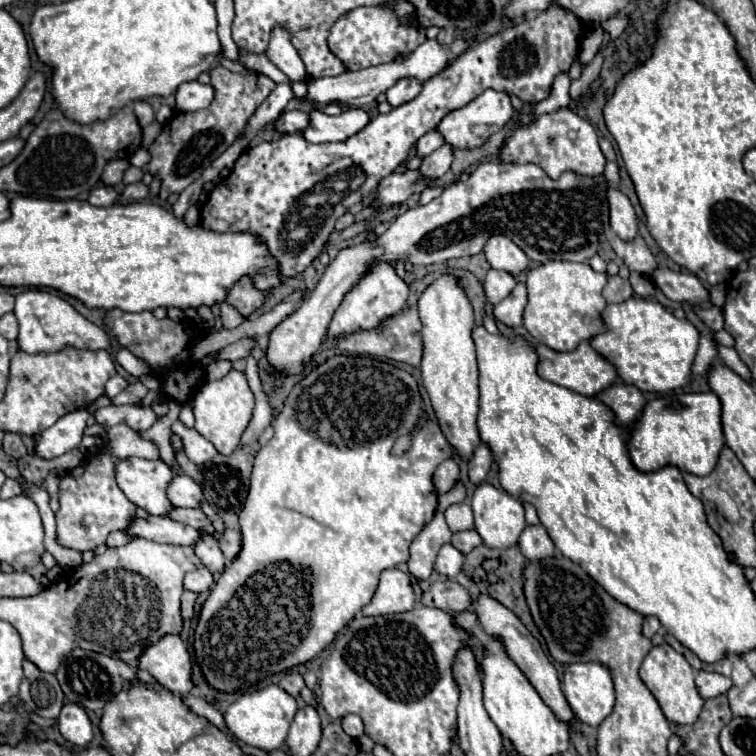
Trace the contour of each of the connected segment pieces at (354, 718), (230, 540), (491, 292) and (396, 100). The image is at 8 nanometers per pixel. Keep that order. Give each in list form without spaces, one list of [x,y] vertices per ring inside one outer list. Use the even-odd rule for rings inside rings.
[[[346,715],[346,717],[342,719],[342,727],[344,727],[344,731],[346,731],[350,737],[354,737],[354,739],[364,733],[364,723],[362,723],[362,719],[360,719],[358,715]]]
[[[226,529],[224,535],[218,539],[218,543],[220,543],[220,549],[222,549],[224,557],[232,563],[238,557],[240,549],[242,549],[242,535],[238,531]]]
[[[490,269],[484,279],[484,293],[492,305],[500,303],[514,287],[516,287],[516,279],[506,271]]]
[[[400,79],[400,83],[396,83],[394,87],[390,87],[386,91],[386,97],[388,97],[388,103],[392,107],[398,107],[398,105],[404,105],[404,103],[412,101],[420,91],[422,91],[420,81],[416,81],[416,79]]]

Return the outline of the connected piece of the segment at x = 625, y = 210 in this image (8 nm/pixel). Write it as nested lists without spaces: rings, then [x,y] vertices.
[[[608,189],[608,203],[610,203],[612,229],[622,241],[632,241],[638,235],[638,223],[628,197],[618,189]]]

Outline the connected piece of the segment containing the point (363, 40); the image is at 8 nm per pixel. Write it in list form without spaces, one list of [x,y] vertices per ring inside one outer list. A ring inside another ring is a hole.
[[[388,5],[352,9],[332,25],[328,35],[328,47],[344,63],[346,71],[358,71],[376,63],[390,63],[398,55],[412,53],[424,41],[424,27],[418,23],[418,19],[404,25]]]

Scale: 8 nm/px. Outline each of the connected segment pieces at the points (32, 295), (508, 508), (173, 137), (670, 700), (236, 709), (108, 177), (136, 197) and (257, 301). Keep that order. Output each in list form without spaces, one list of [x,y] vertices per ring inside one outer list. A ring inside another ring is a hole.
[[[29,288],[16,297],[14,315],[20,325],[18,345],[26,353],[48,353],[60,351],[68,345],[78,349],[110,349],[112,341],[102,327],[96,327],[86,317],[82,317],[68,301],[50,293],[47,289]]]
[[[482,483],[474,491],[472,501],[470,501],[470,507],[474,511],[476,531],[482,537],[484,545],[504,549],[504,547],[512,547],[512,545],[518,543],[518,537],[520,537],[522,529],[526,527],[524,507],[522,507],[522,503],[518,499],[514,499],[512,495],[508,495],[504,489],[496,489],[494,485]]]
[[[214,67],[210,71],[214,101],[200,111],[180,113],[172,121],[162,127],[160,137],[150,145],[152,161],[144,167],[144,171],[162,177],[160,199],[166,201],[172,193],[180,193],[194,179],[200,177],[204,167],[208,167],[216,157],[220,157],[234,141],[244,135],[244,127],[254,111],[262,105],[262,101],[270,95],[276,83],[256,71],[248,73],[232,73],[224,67]]]
[[[668,643],[652,647],[652,651],[642,661],[640,679],[646,683],[650,693],[656,697],[658,705],[662,707],[662,711],[664,711],[664,715],[670,723],[674,723],[674,725],[692,725],[698,719],[698,715],[704,707],[704,699],[700,697],[700,693],[694,685],[694,669],[684,659],[684,655],[680,655],[678,651],[668,647]]]
[[[268,685],[250,693],[244,693],[240,699],[236,699],[224,713],[226,725],[228,729],[242,739],[244,743],[252,745],[252,747],[260,747],[264,751],[274,751],[278,749],[288,733],[288,727],[296,715],[296,699],[286,693],[282,687],[278,685]]]
[[[112,159],[108,163],[108,167],[104,169],[104,175],[102,175],[102,183],[104,185],[118,185],[126,173],[126,169],[130,167],[130,161],[126,159]]]
[[[142,181],[140,183],[132,183],[132,185],[126,185],[124,193],[120,195],[120,203],[128,203],[128,201],[142,201],[146,199],[150,193],[148,185],[144,185]]]
[[[240,279],[240,283],[236,283],[232,291],[228,291],[226,303],[234,305],[244,317],[248,317],[250,313],[262,307],[266,297],[268,297],[268,291],[256,291],[250,279]]]

